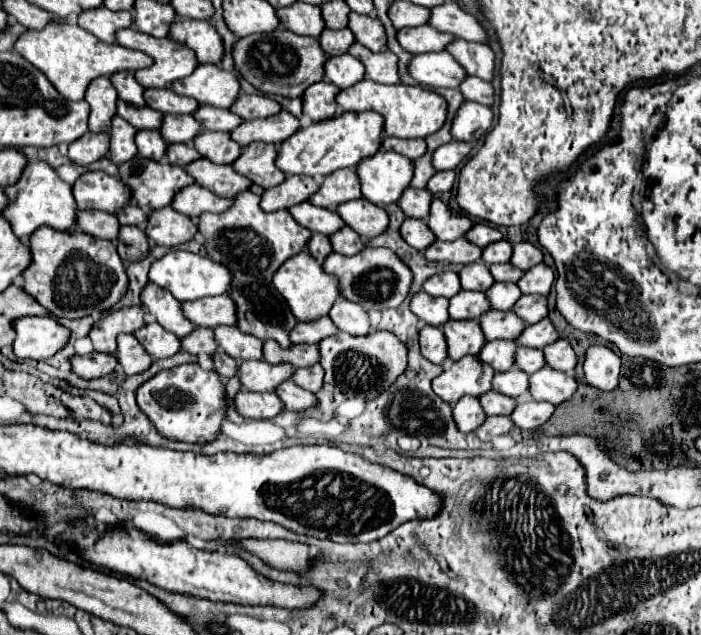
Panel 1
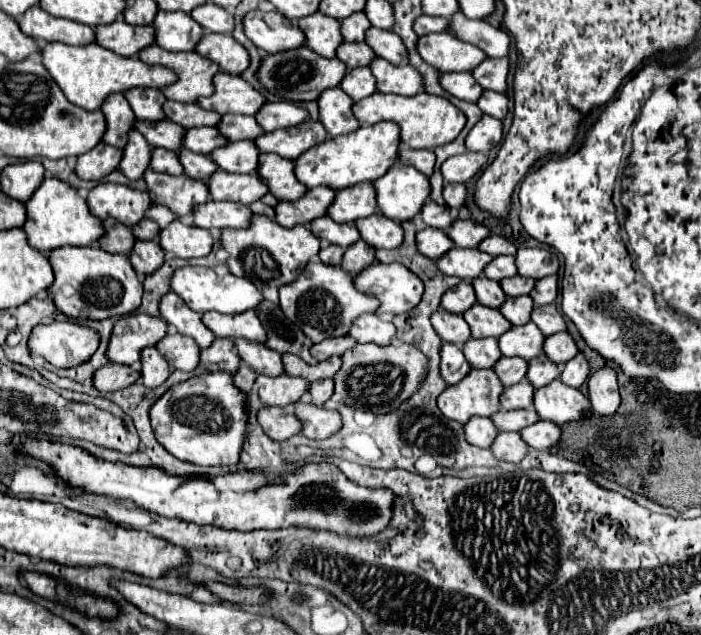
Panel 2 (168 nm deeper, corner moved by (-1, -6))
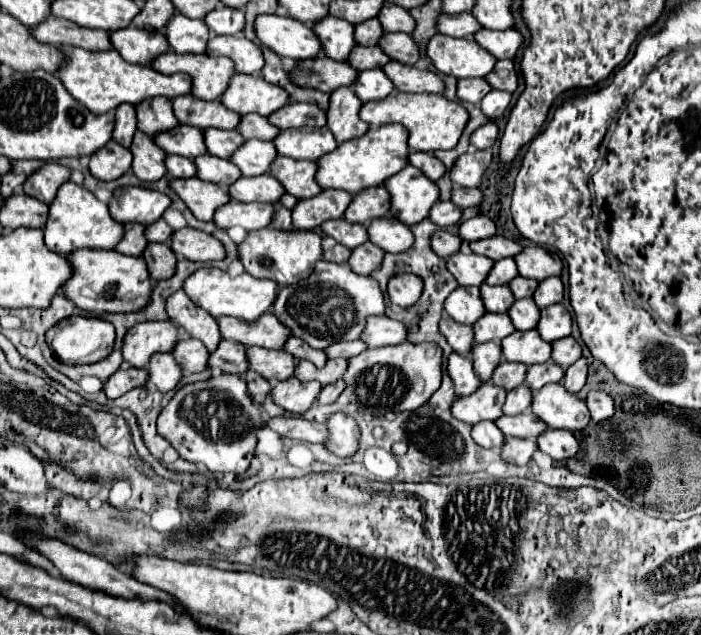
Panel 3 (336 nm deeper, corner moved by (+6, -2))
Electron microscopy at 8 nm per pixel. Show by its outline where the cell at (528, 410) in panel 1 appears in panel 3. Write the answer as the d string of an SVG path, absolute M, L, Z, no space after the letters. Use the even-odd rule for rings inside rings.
M547 428L543 434L537 436L537 448L549 454L553 460L561 462L565 458L571 458L577 452L577 440L567 430Z

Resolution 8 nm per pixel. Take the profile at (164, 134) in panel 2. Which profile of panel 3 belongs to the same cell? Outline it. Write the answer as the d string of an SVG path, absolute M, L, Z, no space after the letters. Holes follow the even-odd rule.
M179 124L175 130L155 134L153 142L157 142L157 146L167 154L179 154L185 158L195 158L207 152L203 150L203 130L187 124Z

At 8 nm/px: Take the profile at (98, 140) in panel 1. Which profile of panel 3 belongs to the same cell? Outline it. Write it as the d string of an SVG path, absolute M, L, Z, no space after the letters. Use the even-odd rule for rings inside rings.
M113 140L107 142L107 146L99 148L95 154L91 154L89 160L89 172L97 180L115 180L121 174L125 174L129 166L131 166L129 148L123 148Z

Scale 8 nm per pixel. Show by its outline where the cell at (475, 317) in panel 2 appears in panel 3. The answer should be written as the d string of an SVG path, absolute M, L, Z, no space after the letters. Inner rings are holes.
M485 312L473 326L475 342L501 342L507 334L511 334L515 328L507 314L493 314Z

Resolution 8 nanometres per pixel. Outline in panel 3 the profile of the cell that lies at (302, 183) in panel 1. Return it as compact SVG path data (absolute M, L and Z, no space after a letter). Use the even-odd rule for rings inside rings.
M321 190L317 196L299 200L295 208L291 210L291 220L293 228L299 230L315 230L321 222L331 220L331 218L341 218L345 208L351 202L351 194L343 190Z

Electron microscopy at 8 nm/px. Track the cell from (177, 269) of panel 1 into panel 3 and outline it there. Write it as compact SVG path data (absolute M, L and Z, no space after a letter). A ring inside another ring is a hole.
M199 268L195 270L183 284L185 294L211 316L233 316L241 320L255 320L263 312L271 310L271 304L277 296L277 284L269 280L259 280L249 274L239 274L231 278L227 272L219 268Z

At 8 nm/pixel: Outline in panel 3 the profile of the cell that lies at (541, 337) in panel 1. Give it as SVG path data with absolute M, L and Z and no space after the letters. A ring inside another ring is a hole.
M573 336L555 340L553 344L553 352L551 352L551 360L563 368L571 366L571 362L575 362L581 356L581 346L577 344L577 340Z

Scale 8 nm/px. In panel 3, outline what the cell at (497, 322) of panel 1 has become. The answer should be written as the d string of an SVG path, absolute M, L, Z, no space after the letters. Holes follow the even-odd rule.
M515 330L515 334L509 334L501 340L501 346L505 360L523 362L527 366L543 364L551 356L551 344L539 338L537 330Z

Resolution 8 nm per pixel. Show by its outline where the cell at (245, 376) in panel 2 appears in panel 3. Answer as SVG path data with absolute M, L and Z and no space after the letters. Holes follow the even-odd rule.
M251 368L243 374L243 378L245 378L245 382L247 382L247 388L249 388L251 398L253 398L257 404L263 402L265 396L269 396L269 390L271 390L269 382L267 382L265 378L261 378L259 374L255 374Z

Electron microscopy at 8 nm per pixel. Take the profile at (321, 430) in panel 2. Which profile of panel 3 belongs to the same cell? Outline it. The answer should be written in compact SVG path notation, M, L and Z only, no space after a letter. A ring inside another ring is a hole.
M335 412L325 422L329 430L329 438L325 440L325 448L337 456L351 456L357 450L357 424L351 416Z

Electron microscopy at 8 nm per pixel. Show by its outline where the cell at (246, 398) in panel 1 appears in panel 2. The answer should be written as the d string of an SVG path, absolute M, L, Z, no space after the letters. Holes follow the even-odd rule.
M264 406L258 412L258 422L264 428L264 434L276 442L288 440L302 432L302 422L294 414L294 408L280 406Z

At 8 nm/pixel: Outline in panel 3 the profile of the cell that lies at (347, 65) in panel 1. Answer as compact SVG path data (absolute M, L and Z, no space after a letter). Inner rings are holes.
M363 70L359 72L357 80L353 82L353 92L357 94L357 98L361 102L367 102L367 100L379 100L379 98L385 98L387 94L393 92L393 86L391 86L391 80L383 74L383 70Z

